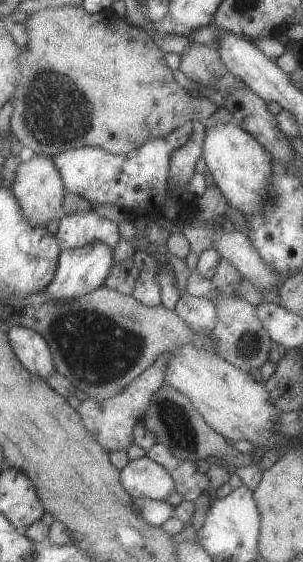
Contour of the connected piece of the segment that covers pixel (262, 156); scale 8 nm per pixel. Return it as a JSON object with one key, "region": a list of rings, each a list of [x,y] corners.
{"region":[[[213,124],[211,128],[205,128],[203,138],[203,162],[207,170],[211,172],[215,186],[225,196],[227,204],[237,208],[243,216],[257,214],[265,206],[269,178],[271,178],[271,154],[243,128],[231,124]]]}

